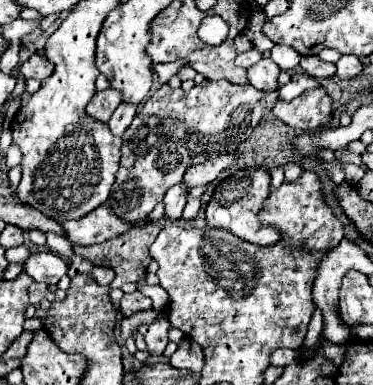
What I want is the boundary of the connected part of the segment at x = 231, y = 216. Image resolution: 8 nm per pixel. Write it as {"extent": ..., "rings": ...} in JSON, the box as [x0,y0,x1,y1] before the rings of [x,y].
{"extent":[206,169,282,245],"rings":[[[240,169],[230,179],[220,181],[212,193],[212,201],[206,207],[206,223],[210,227],[222,227],[232,231],[244,241],[256,245],[276,245],[282,239],[282,231],[272,225],[264,225],[258,219],[262,203],[270,195],[270,175],[264,169]]]}

